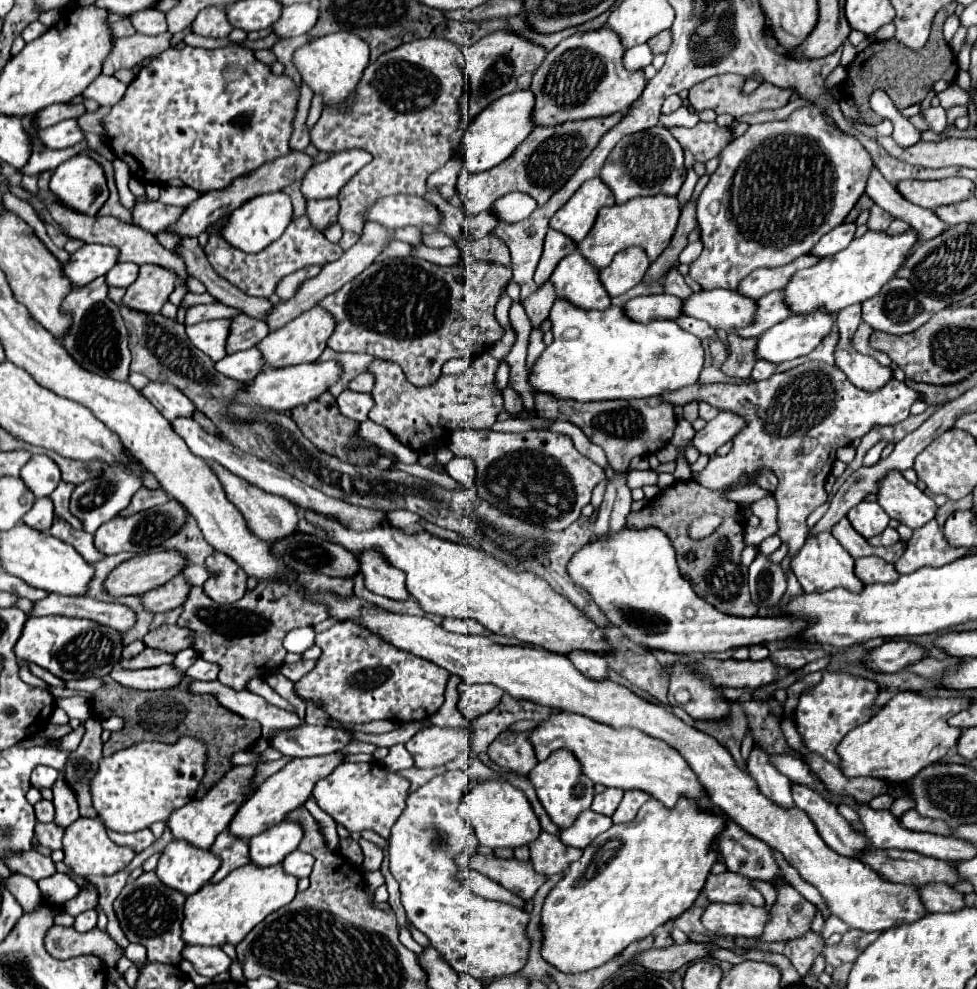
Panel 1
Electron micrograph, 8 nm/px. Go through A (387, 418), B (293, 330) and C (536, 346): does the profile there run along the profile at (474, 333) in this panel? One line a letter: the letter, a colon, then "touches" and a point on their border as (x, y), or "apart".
A: touches (404, 373)
B: touches (332, 319)
C: apart

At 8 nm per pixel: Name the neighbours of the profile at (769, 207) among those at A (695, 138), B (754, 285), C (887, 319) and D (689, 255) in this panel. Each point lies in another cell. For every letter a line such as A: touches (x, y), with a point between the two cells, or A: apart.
A: touches (724, 147)
B: touches (770, 267)
C: apart
D: touches (700, 254)

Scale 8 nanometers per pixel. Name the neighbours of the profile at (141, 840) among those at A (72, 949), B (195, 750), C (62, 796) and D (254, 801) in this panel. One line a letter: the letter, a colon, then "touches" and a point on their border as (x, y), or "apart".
A: apart
B: touches (126, 832)
C: apart
D: apart

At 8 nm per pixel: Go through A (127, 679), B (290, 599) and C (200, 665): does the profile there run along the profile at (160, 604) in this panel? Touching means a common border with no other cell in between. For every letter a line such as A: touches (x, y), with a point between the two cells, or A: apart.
A: apart
B: touches (187, 596)
C: apart

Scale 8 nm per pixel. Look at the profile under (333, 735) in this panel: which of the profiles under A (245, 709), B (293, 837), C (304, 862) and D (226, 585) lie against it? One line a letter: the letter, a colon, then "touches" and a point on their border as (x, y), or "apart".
A: touches (282, 728)
B: apart
C: apart
D: apart

